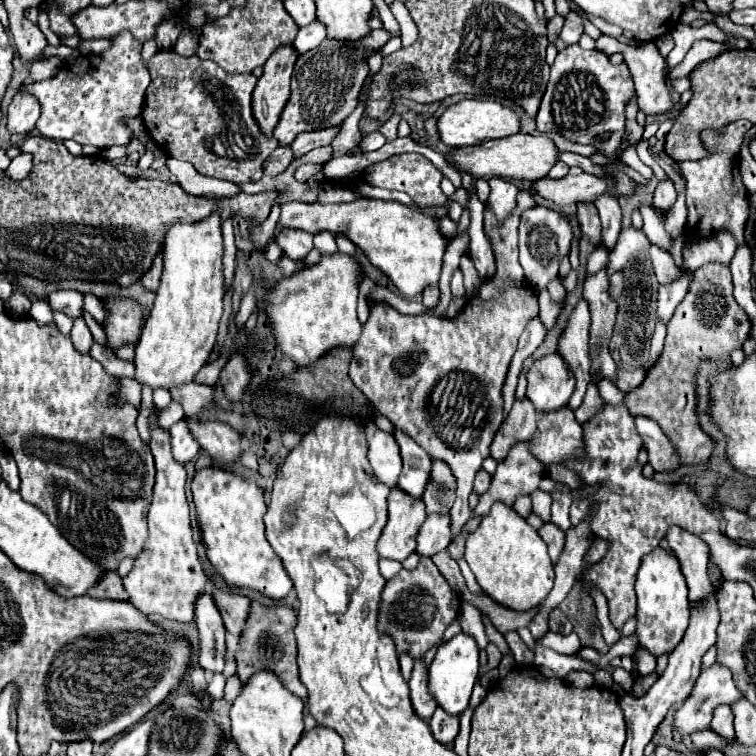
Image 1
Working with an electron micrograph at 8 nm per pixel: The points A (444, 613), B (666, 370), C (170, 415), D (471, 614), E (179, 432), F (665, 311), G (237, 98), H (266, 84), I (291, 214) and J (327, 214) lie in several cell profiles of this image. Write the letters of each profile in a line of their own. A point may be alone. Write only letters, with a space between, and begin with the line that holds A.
A
B
C
D
E
F
G
H
I J

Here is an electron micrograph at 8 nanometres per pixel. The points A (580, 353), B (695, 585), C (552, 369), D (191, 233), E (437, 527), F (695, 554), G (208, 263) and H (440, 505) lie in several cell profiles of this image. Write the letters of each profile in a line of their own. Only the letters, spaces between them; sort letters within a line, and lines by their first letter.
A
B F
C
D G
E
H

